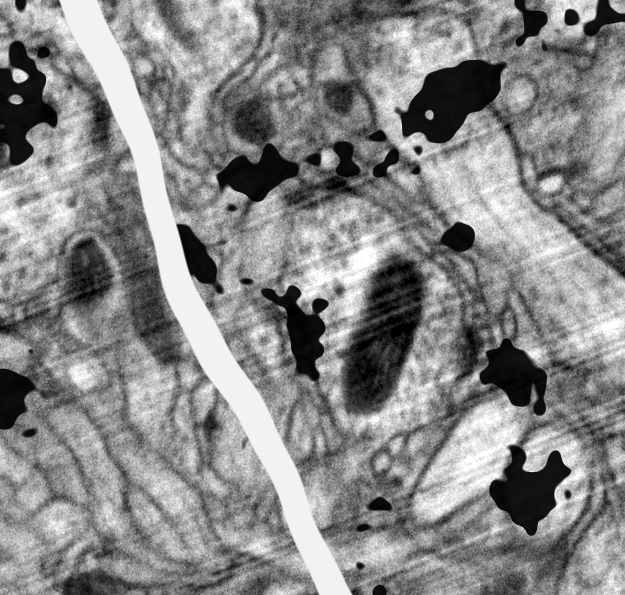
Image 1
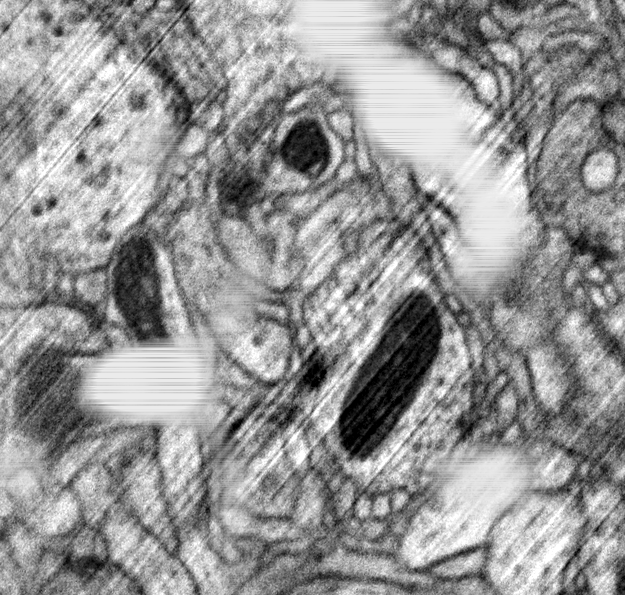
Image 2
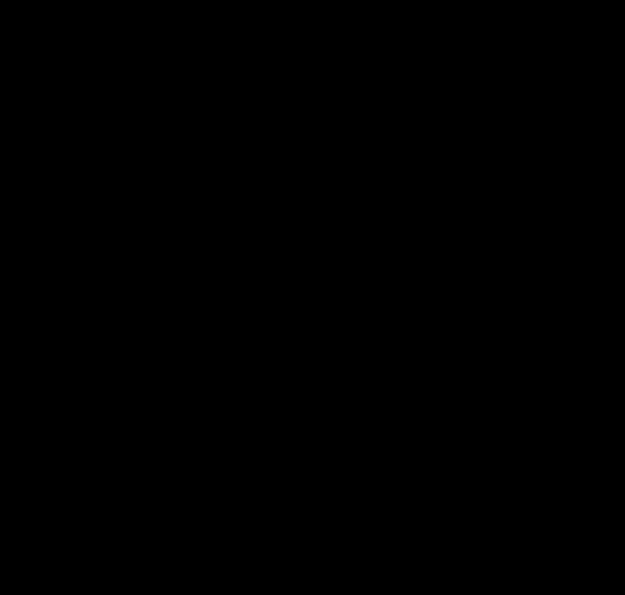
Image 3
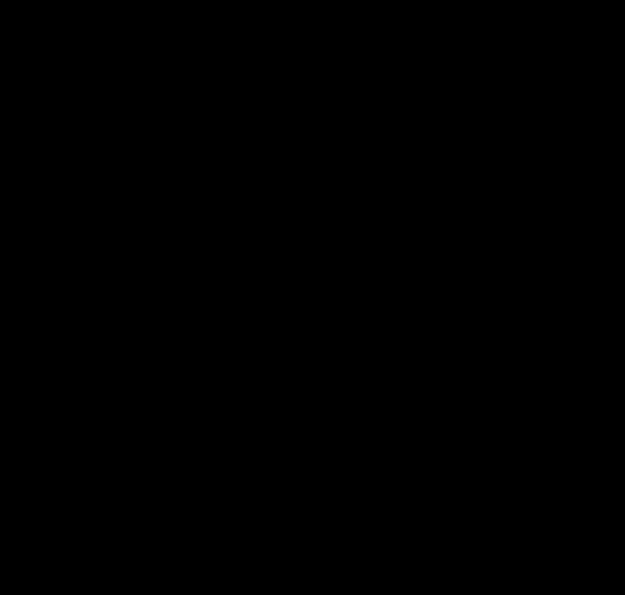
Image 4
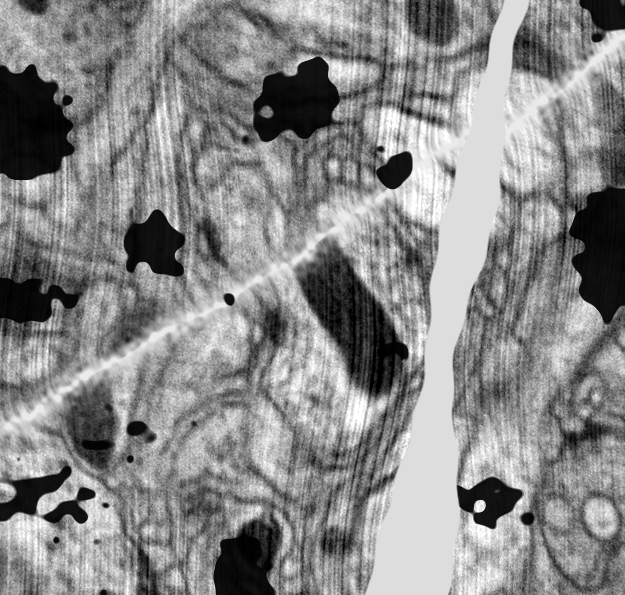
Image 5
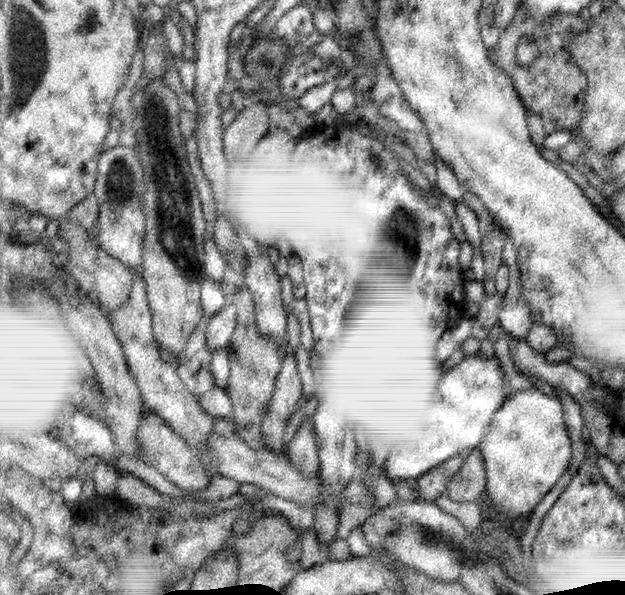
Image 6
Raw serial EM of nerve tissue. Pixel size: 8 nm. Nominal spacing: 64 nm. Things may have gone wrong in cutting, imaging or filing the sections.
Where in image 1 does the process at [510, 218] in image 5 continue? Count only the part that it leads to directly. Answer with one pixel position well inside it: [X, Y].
[473, 462]

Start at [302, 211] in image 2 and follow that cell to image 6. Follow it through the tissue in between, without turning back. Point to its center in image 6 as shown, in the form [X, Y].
[250, 126]

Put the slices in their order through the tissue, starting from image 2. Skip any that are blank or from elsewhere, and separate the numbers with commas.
2, 5, 1, 6

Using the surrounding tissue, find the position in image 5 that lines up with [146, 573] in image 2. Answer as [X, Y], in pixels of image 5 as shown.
[109, 113]

